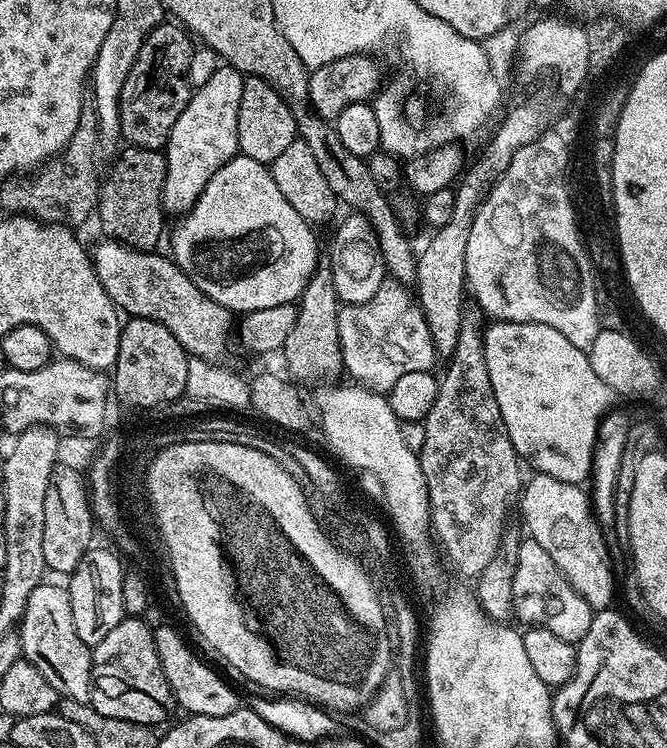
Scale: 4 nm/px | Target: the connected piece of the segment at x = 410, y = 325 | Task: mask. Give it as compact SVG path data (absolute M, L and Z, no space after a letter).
M385 278L382 286L374 293L374 298L361 304L345 304L338 314L338 338L342 350L343 371L349 372L353 381L359 382L374 392L386 394L402 378L402 374L410 374L414 370L429 371L432 363L438 360L436 347L430 338L428 322L424 311L414 299L413 293L397 280Z

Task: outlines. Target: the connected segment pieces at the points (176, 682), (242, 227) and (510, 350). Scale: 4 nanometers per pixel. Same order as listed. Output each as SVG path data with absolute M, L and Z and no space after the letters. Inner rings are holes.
M165 623L153 631L154 646L158 650L158 662L162 662L162 674L166 674L166 682L172 691L172 697L176 699L177 705L182 709L185 708L185 713L194 716L225 716L231 712L237 711L241 707L242 700L236 697L236 692L207 664L204 660L199 660L196 657L196 652L180 637L180 632L176 628L171 628L171 623Z
M237 154L233 156L230 162L223 164L210 178L210 182L206 182L206 190L202 190L202 194L196 199L196 205L188 212L183 213L177 220L180 221L173 228L171 225L170 228L170 236L172 232L171 259L175 260L176 265L187 274L190 282L194 282L194 286L198 286L198 290L202 290L202 294L214 298L216 302L233 314L243 314L254 310L270 310L270 306L282 306L299 301L304 288L318 267L316 259L320 256L320 248L316 245L315 234L312 233L315 232L313 225L304 220L302 214L298 214L298 210L294 210L294 206L290 206L290 202L286 202L282 190L278 190L278 185L274 183L271 167L249 156Z
M497 320L488 325L490 325L489 328L483 329L486 370L490 370L490 386L494 386L494 398L498 398L498 410L502 410L502 422L506 422L510 442L514 442L514 450L520 456L521 461L528 463L529 460L536 467L533 469L539 475L558 478L558 482L583 485L591 477L596 433L600 430L600 420L604 417L604 413L613 407L614 393L606 386L606 382L602 382L602 378L598 378L598 374L594 374L594 366L590 366L587 351L571 344L563 334L558 334L558 330L546 325L504 320Z

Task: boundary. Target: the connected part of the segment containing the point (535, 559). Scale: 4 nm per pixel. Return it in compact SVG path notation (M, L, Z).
M531 538L521 539L520 542L517 568L514 570L513 576L512 611L515 619L521 620L521 625L545 628L550 630L550 634L558 634L558 638L562 638L562 642L570 642L575 645L579 644L582 638L586 638L586 630L590 630L590 622L594 615L594 609L588 605L586 598L582 594L578 594L578 590L574 590L574 586L570 586L570 582L564 577L562 570L558 570L554 558L550 558L550 554L546 554L546 550L542 550L542 546L538 546L538 542L534 542Z

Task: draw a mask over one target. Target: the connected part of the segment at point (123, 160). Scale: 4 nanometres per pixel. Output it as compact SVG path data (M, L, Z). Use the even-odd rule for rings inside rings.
M125 147L125 152L112 164L108 177L98 188L98 217L105 237L119 240L139 252L157 247L160 235L165 235L164 179L166 162L163 151L155 148Z

